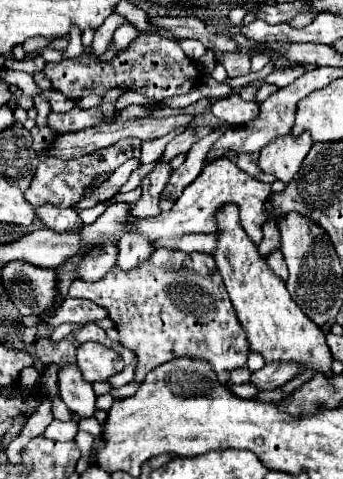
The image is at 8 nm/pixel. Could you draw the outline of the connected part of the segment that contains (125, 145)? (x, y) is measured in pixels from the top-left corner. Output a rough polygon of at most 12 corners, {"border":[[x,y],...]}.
{"border":[[122,139],[69,161],[38,164],[26,199],[72,207],[96,179],[140,159],[140,139]]}

